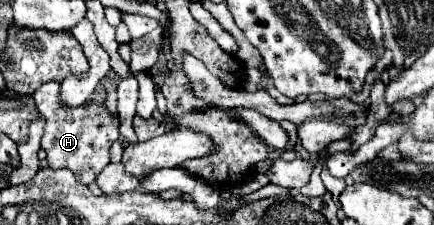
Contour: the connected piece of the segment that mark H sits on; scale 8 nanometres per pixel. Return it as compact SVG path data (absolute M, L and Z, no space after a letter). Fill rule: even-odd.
M51 82L43 84L33 94L37 108L45 120L45 134L41 138L41 148L47 152L49 168L53 170L67 168L77 176L81 184L89 186L95 180L95 176L109 164L109 148L119 136L119 118L103 106L105 90L97 90L89 106L81 104L77 108L67 108L61 102L59 88L61 84Z

